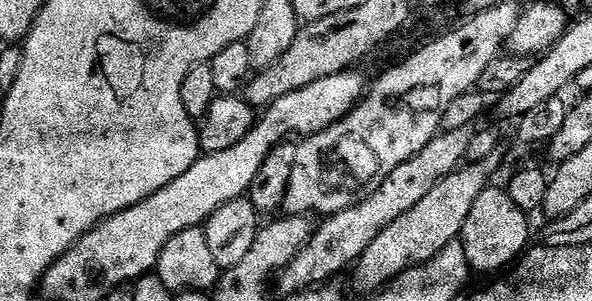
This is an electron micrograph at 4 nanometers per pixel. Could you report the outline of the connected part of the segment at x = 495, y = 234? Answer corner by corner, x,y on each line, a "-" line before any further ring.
489,185
474,201
470,217
466,217
464,228
460,230
459,242
464,244
466,261
473,272
500,271
511,268
529,246
529,216
514,201
510,201
503,186

